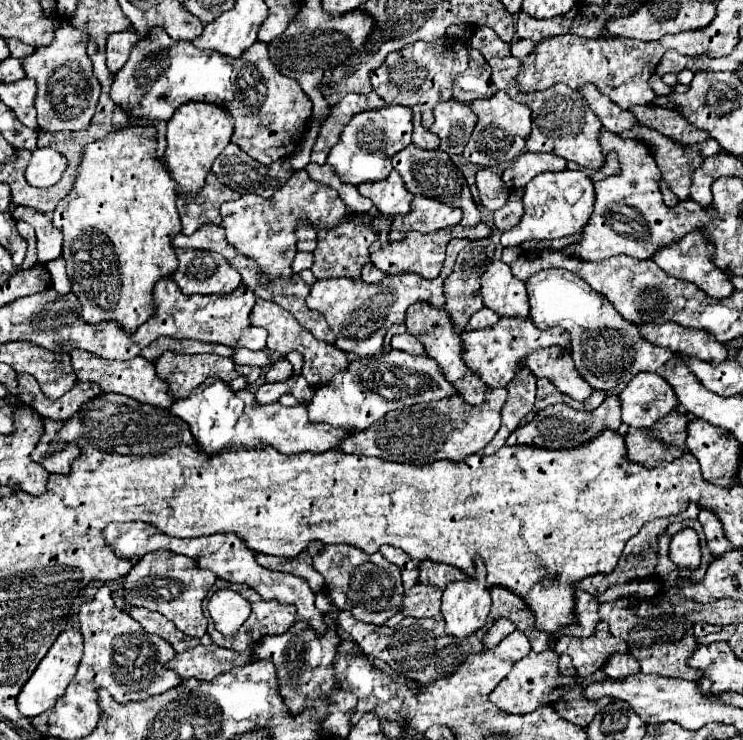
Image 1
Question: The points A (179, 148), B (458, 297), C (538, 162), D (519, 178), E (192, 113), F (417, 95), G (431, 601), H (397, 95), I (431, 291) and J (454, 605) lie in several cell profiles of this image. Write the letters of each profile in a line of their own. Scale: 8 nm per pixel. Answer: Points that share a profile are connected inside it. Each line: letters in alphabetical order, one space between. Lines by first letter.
A E
B
C D
F H
G
I
J

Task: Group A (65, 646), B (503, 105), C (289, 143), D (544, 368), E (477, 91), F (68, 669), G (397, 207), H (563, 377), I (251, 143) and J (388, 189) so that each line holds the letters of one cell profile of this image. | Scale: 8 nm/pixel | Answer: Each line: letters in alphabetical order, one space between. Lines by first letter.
A F
B
C I
D H
E
G J

